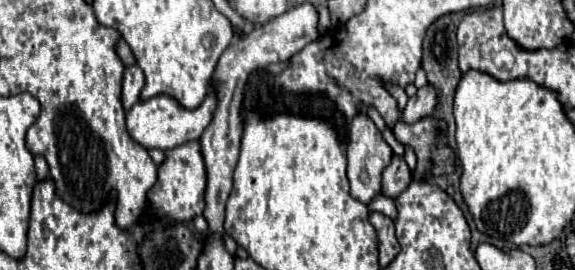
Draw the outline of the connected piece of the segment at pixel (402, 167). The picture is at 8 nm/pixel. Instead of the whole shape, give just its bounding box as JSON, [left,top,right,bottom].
[383,155,411,199]

